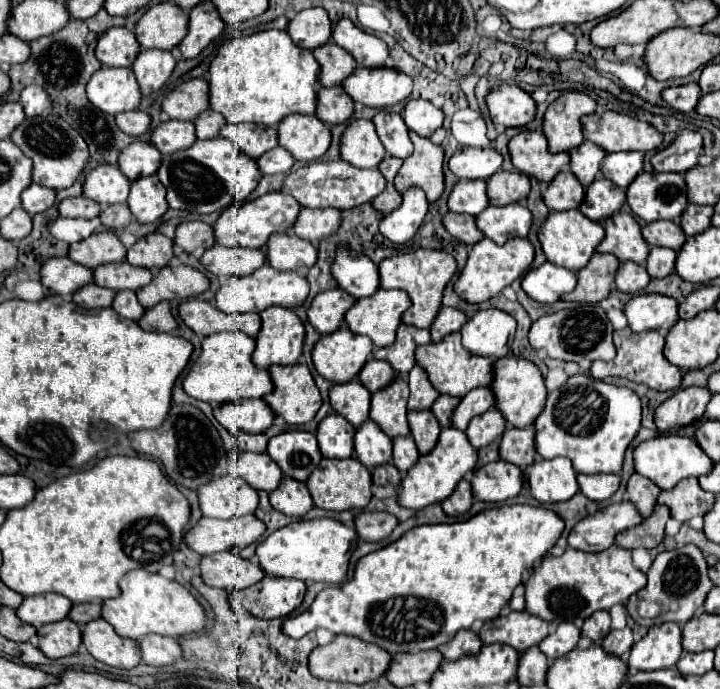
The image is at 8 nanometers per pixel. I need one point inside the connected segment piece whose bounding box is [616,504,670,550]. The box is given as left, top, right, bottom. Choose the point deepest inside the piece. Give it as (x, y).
(649, 534)

